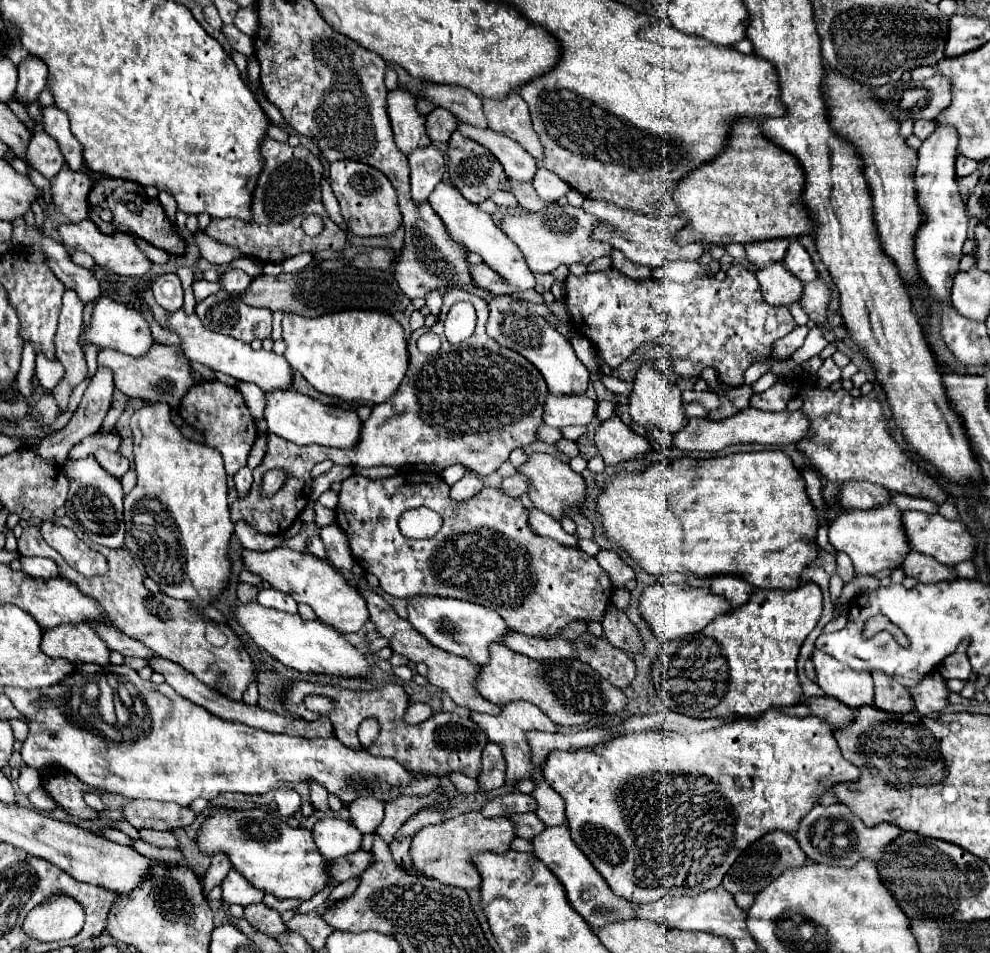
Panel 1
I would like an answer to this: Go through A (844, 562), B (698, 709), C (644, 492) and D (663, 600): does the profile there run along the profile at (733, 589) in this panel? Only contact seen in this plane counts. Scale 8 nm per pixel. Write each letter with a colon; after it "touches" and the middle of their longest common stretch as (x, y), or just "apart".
A: apart
B: touches (744, 602)
C: touches (735, 575)
D: touches (720, 596)

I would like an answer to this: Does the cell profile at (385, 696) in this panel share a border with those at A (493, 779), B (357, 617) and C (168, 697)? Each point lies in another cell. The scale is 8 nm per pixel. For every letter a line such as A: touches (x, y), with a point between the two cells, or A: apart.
A: touches (480, 760)
B: apart
C: touches (384, 757)

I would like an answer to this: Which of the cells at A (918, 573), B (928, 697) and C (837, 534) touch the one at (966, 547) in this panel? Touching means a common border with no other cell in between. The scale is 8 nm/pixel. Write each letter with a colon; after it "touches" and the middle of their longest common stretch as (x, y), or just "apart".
A: touches (930, 556)
B: apart
C: touches (904, 532)

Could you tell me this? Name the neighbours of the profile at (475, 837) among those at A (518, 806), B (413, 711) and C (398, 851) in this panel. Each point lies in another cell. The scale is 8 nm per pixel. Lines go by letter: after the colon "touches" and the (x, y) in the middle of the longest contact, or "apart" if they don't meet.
A: touches (492, 817)
B: apart
C: touches (408, 853)

